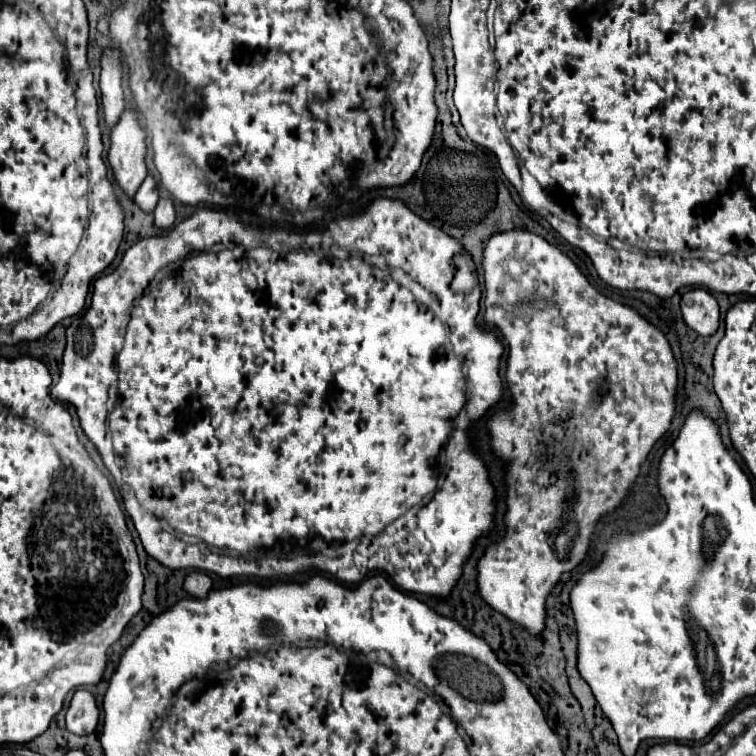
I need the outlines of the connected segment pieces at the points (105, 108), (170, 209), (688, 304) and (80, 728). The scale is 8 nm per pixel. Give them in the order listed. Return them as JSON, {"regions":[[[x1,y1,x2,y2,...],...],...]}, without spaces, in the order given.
{"regions":[[[104,50,102,56,102,76,100,76,100,92,102,92,102,112,108,128,112,130,118,122,118,116,124,112,124,90,122,90,122,66,118,52]],[[162,198,154,210,154,226,170,228,174,222,174,204,170,198]],[[694,288,682,296,682,316,686,324,700,336,712,336,718,330,718,302,704,288]],[[76,690,66,712,66,728,78,736,92,734,98,726,98,714,94,696,88,690]]]}

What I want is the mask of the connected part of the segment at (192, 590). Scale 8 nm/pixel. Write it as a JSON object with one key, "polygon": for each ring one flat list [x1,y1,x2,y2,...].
{"polygon":[[198,570,190,572,184,580,184,590,196,598,206,596,210,588,212,588,212,580,204,572,198,572]]}

